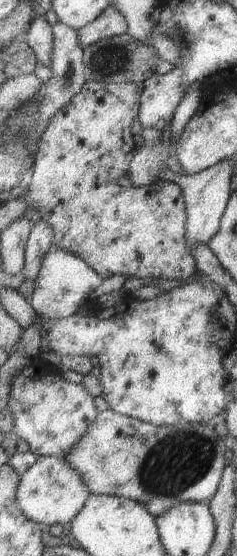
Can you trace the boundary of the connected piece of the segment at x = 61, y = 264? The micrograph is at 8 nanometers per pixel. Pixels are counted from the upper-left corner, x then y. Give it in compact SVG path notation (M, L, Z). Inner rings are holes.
M53 245L42 259L42 267L33 281L34 288L29 302L40 318L61 320L78 313L82 307L95 304L102 295L108 295L112 291L123 291L122 287L128 278L122 274L105 278L84 258Z

